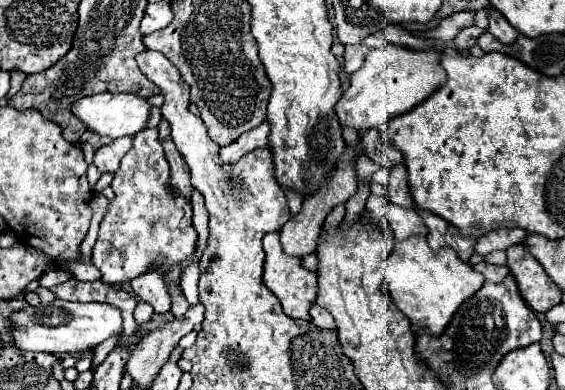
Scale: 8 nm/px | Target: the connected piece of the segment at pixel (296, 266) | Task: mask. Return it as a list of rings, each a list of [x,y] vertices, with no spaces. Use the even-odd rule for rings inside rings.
[[[272,231],[264,235],[264,251],[266,251],[266,261],[264,261],[264,285],[280,299],[284,313],[296,319],[310,319],[308,309],[312,301],[316,299],[316,273],[304,269],[302,257],[292,257],[284,253],[280,245],[280,233]]]

